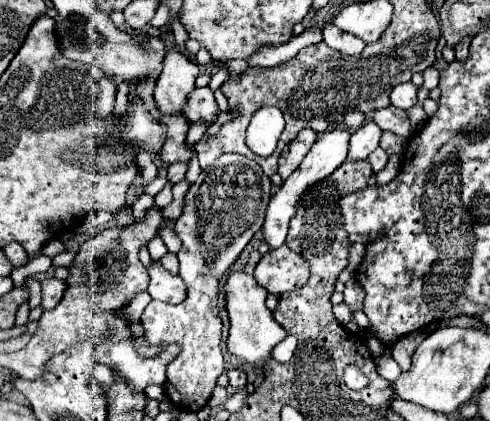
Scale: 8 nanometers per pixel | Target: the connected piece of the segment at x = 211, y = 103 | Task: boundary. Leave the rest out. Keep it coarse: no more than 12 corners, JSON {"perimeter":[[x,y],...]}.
{"perimeter":[[211,88],[193,90],[183,114],[191,124],[215,122]]}

